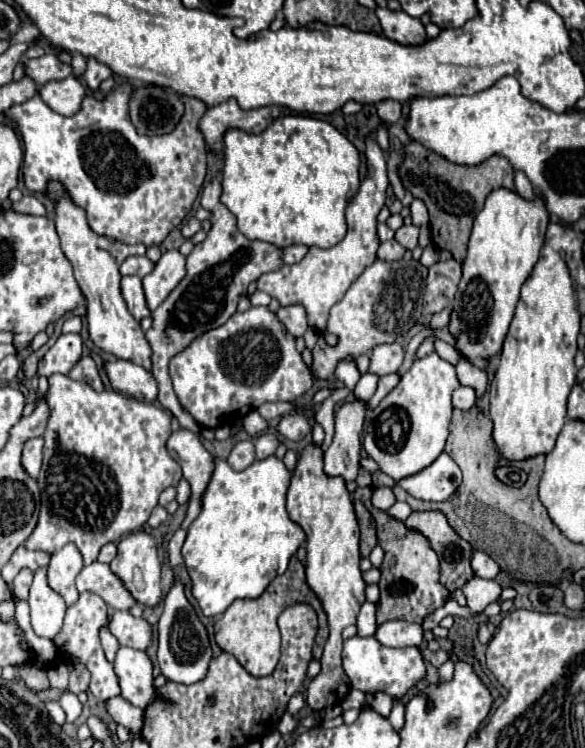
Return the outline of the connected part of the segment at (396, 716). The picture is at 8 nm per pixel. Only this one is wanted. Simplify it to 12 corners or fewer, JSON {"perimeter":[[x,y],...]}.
{"perimeter":[[394,701],[388,721],[394,731],[404,727],[404,705]]}

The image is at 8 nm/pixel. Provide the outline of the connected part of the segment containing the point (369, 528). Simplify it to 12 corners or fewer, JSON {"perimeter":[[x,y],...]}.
{"perimeter":[[360,501],[354,511],[360,525],[360,555],[368,557],[376,541],[370,513]]}

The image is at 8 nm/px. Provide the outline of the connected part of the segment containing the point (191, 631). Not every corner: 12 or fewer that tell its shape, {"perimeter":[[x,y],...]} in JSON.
{"perimeter":[[182,583],[158,621],[158,663],[168,681],[206,677],[212,649]]}

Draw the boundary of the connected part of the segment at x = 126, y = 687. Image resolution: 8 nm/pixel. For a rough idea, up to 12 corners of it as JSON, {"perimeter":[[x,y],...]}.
{"perimeter":[[120,647],[114,675],[122,697],[146,709],[156,697],[152,661]]}

